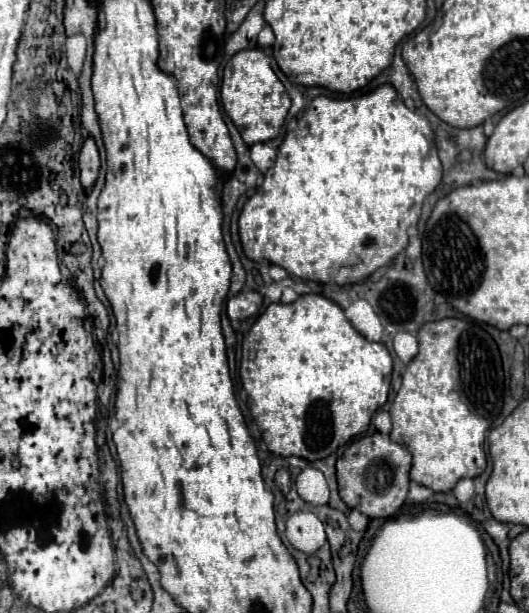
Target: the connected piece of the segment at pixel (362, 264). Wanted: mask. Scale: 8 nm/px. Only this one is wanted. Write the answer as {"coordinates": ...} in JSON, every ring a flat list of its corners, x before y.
{"coordinates":[[381,85,369,95,361,97,349,97,349,99,329,99,325,95,315,97,311,105,305,109,303,117,299,119,299,125,295,131,287,133,285,141,281,143,277,151,275,165,265,174,263,185,257,189,257,193,245,203,241,217,239,217,239,235,243,249,249,259,259,261,259,257,283,267,289,275,301,277,305,281,317,281,317,283,337,283,337,285,355,285,369,279,371,273,375,273,379,267,385,267,407,247,407,227,419,221,423,199,433,193,433,189,441,183,441,161,437,157,437,147,433,139,433,129,430,121,423,115,417,115,415,111,407,109,393,85]]}

